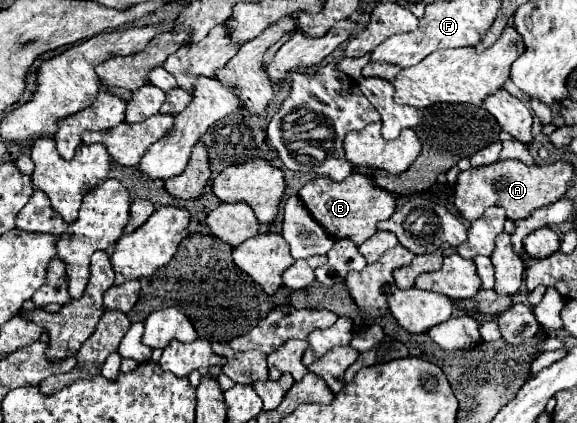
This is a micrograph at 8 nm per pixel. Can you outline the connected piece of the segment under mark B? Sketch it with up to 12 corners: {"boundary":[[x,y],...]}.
{"boundary":[[320,176],[300,200],[336,240],[356,246],[394,214],[370,176]]}

